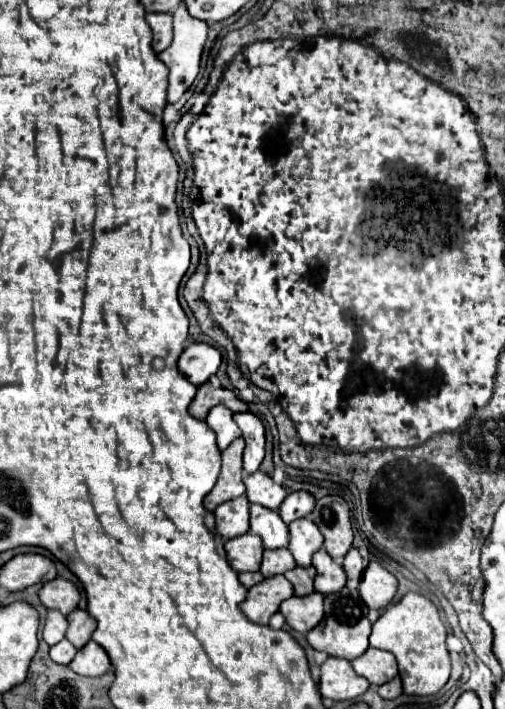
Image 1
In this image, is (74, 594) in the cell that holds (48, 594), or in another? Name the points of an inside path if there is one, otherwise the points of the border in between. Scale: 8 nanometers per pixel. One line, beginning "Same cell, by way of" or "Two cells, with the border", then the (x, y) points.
Same cell, by way of (61, 594)

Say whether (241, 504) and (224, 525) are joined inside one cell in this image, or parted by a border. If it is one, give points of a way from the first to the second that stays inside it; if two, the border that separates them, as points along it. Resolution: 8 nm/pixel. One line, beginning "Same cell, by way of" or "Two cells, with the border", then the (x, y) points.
Same cell, by way of (238, 524)

